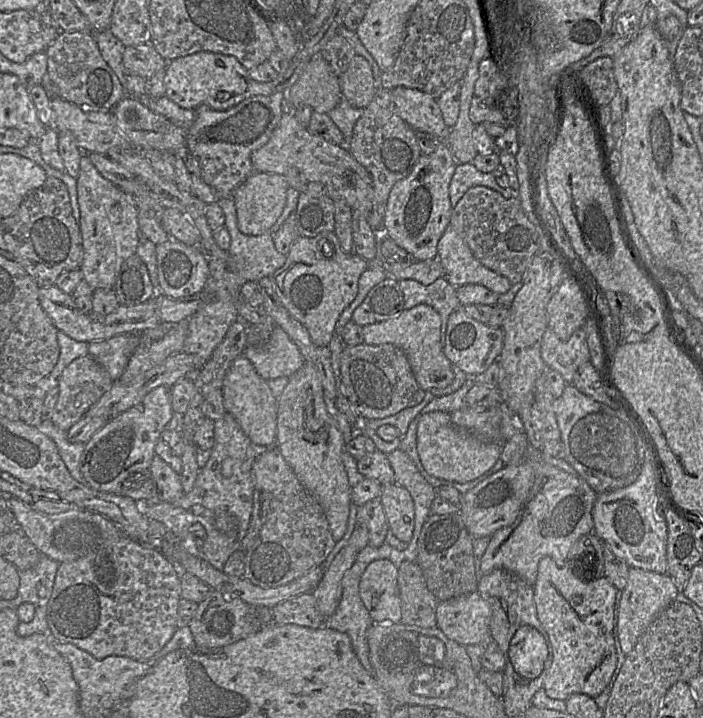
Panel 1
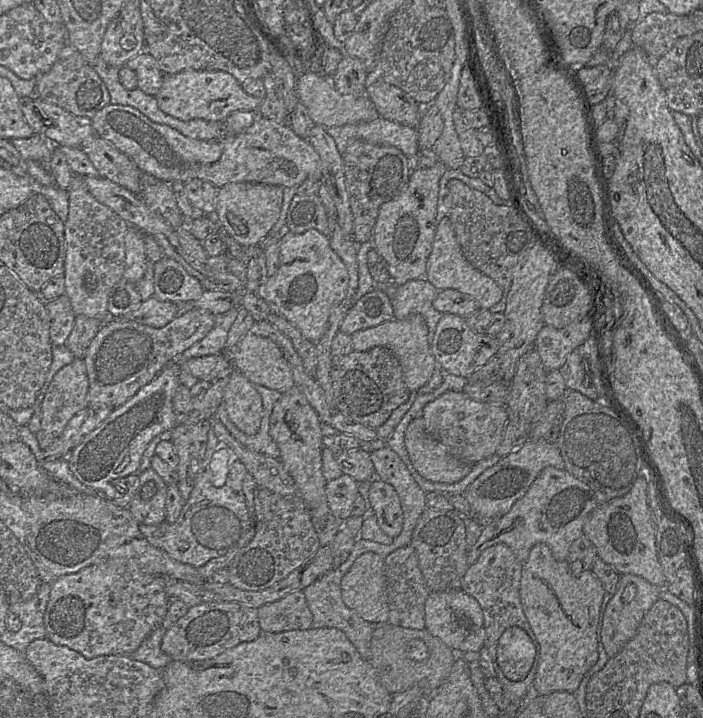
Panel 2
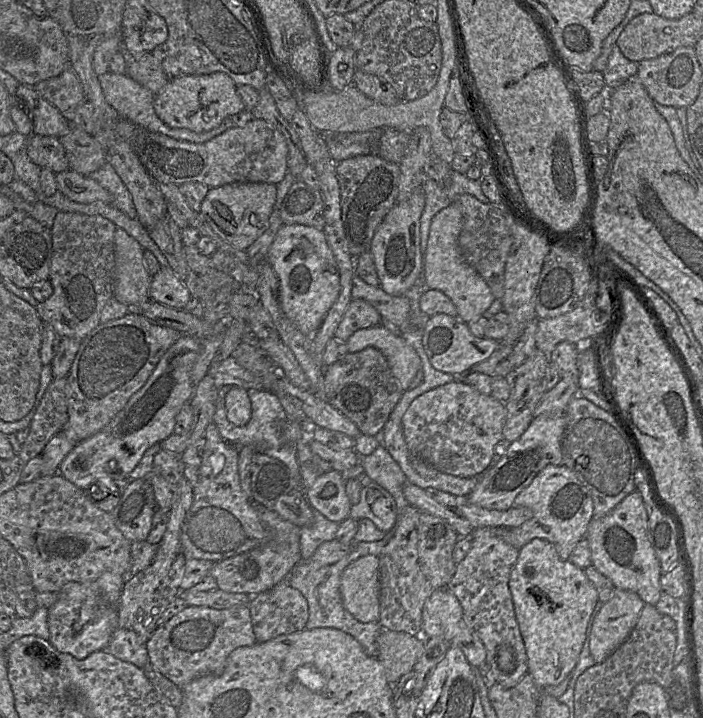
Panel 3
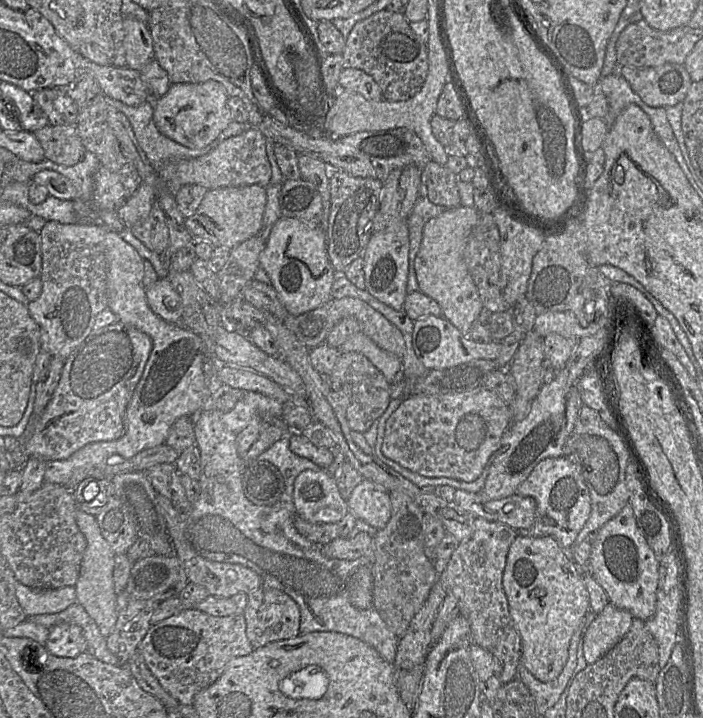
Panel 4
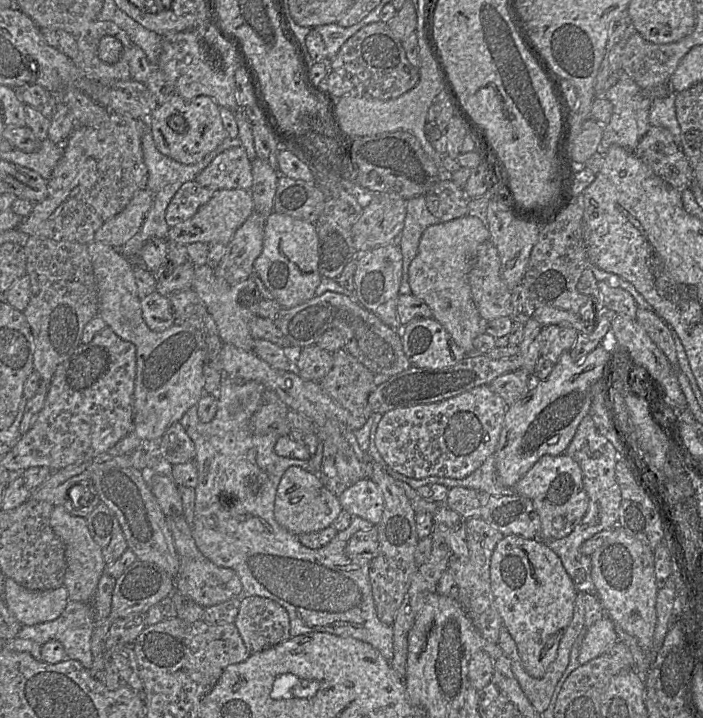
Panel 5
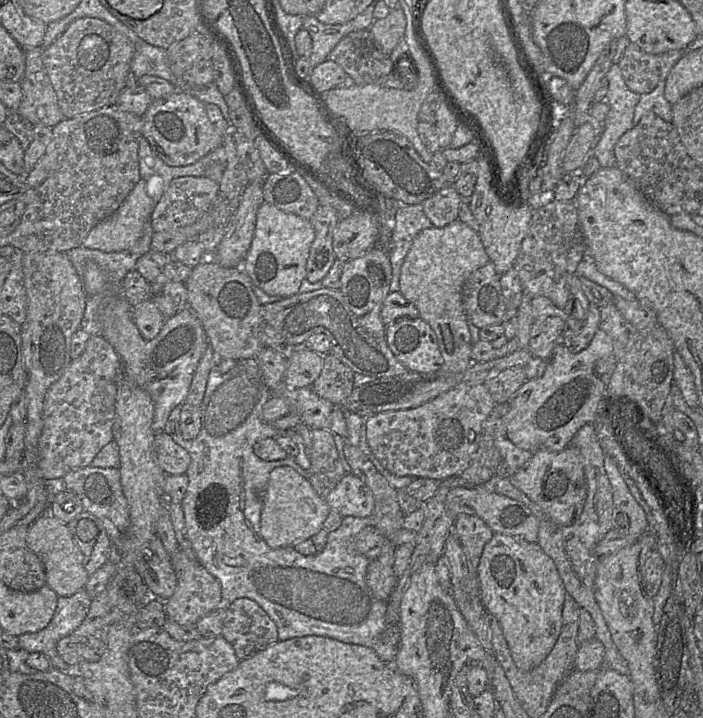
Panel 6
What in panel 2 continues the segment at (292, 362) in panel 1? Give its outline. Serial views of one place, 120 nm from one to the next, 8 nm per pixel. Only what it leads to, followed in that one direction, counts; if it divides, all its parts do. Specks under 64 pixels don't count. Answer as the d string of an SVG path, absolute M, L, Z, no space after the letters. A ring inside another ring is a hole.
M247 333L233 349L233 365L254 386L261 385L281 394L294 386L287 360L268 338Z

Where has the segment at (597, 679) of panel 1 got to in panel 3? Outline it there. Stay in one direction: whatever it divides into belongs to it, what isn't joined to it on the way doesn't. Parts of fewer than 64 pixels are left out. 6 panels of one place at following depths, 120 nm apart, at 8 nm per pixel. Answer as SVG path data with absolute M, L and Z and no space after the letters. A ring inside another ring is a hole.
M539 538L519 549L517 562L510 575L509 588L526 649L528 674L539 689L559 685L571 675L578 663L591 615L599 601L596 588L583 569L570 560L562 560L553 543Z

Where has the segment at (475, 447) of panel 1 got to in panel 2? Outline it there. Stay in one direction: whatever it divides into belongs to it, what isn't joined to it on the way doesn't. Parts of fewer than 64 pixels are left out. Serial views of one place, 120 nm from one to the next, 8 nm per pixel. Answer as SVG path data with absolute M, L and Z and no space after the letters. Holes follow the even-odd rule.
M421 415L408 425L405 446L413 467L431 482L458 482L470 472L473 465L452 455L442 443L429 435Z

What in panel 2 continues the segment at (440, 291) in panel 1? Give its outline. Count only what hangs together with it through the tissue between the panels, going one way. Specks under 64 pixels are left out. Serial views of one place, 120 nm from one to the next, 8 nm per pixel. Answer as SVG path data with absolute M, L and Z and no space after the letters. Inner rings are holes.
M415 279L398 285L392 299L393 318L402 320L412 314L420 314L427 324L428 341L431 344L443 315L432 305L439 292L428 280Z

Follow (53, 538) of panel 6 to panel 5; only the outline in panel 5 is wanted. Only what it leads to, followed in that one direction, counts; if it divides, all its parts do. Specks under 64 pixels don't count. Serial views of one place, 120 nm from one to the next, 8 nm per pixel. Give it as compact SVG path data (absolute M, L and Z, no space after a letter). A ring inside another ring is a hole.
M63 505L54 506L50 525L65 545L66 572L63 586L67 588L70 600L91 604L99 580L107 567L103 559L102 547L92 538L86 518L70 514Z

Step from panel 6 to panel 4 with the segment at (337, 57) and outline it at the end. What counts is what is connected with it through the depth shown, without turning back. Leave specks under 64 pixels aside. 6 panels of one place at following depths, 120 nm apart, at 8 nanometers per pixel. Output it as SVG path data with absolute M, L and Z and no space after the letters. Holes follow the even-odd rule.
M381 10L356 23L346 37L343 69L355 68L370 75L379 85L383 99L405 101L418 93L428 71L428 48L410 28L403 12Z

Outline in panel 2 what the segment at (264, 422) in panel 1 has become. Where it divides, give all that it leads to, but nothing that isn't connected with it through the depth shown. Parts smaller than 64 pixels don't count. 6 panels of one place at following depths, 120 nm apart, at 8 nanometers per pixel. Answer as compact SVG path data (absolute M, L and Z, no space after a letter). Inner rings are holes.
M234 369L225 386L222 402L231 422L246 435L259 431L262 419L262 398L256 387Z

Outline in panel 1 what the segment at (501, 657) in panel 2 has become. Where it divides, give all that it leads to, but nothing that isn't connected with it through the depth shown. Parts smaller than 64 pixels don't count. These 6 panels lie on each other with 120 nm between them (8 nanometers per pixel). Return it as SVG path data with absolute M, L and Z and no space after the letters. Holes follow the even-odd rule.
M520 626L508 649L508 658L514 670L524 678L534 678L543 669L547 657L545 637L532 626Z

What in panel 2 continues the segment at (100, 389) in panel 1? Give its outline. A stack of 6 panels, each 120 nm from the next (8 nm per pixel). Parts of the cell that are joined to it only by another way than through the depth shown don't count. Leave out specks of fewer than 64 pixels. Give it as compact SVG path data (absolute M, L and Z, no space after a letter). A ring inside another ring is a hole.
M83 358L75 359L61 368L50 383L41 404L42 418L39 430L35 433L39 447L45 451L64 431L67 423L88 405L88 377Z

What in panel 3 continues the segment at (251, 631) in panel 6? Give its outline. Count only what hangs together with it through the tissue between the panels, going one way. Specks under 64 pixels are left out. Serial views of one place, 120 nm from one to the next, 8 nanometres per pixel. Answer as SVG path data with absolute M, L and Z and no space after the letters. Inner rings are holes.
M286 581L256 594L248 604L257 642L305 629L308 604L304 596Z

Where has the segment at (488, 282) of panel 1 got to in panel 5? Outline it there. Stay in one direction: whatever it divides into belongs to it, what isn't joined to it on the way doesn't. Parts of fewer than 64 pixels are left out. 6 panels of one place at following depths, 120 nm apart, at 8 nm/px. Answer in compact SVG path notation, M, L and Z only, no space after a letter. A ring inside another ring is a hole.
M469 214L451 221L430 225L424 230L419 241L417 254L408 269L411 294L429 306L432 317L443 325L451 341L467 355L475 353L473 341L481 333L481 317L472 299L468 276L478 248L487 240L490 240L487 224Z

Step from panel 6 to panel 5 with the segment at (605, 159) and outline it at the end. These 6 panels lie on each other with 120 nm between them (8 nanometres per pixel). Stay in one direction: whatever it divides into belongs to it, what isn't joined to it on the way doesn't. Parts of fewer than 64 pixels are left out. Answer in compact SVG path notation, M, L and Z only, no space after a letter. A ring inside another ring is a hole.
M622 69L617 71L619 72L617 83L606 90L606 99L612 103L613 112L610 121L606 125L602 125L604 126L603 135L598 147L601 154L605 154L612 145L618 145L634 152L639 141L651 126L649 122L651 98Z

